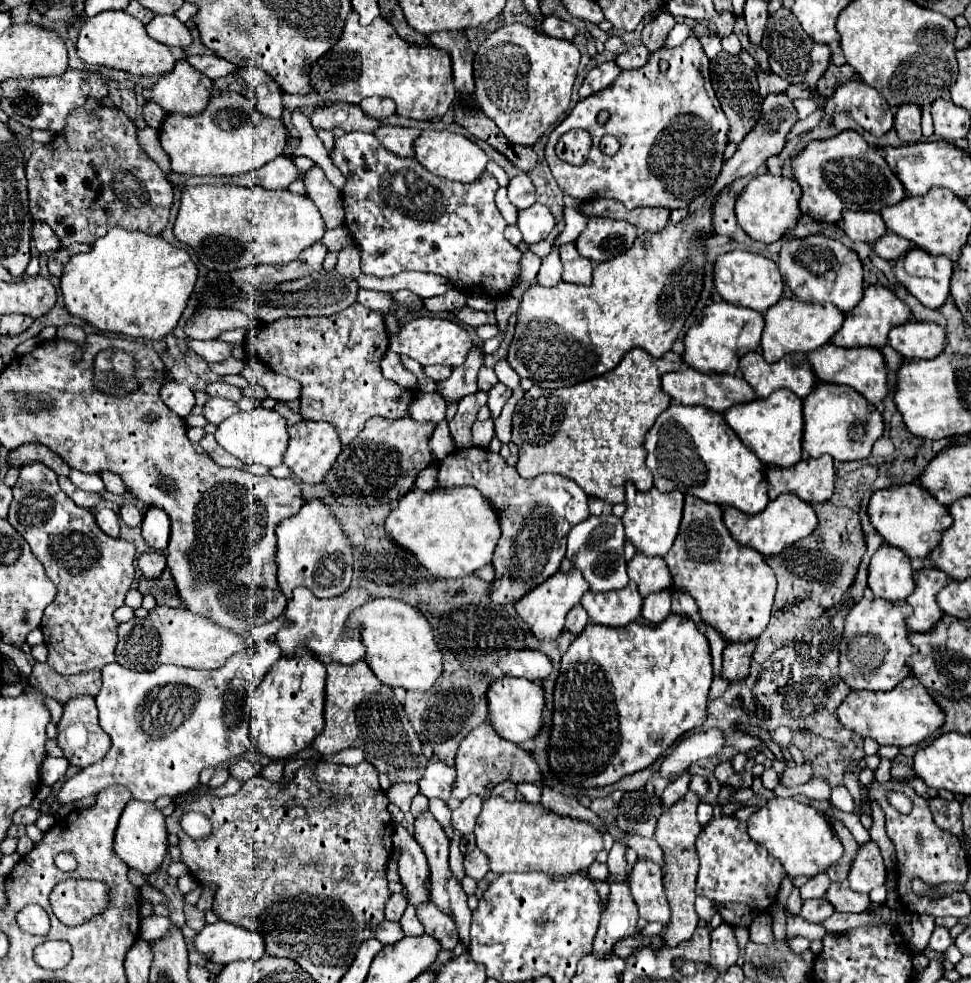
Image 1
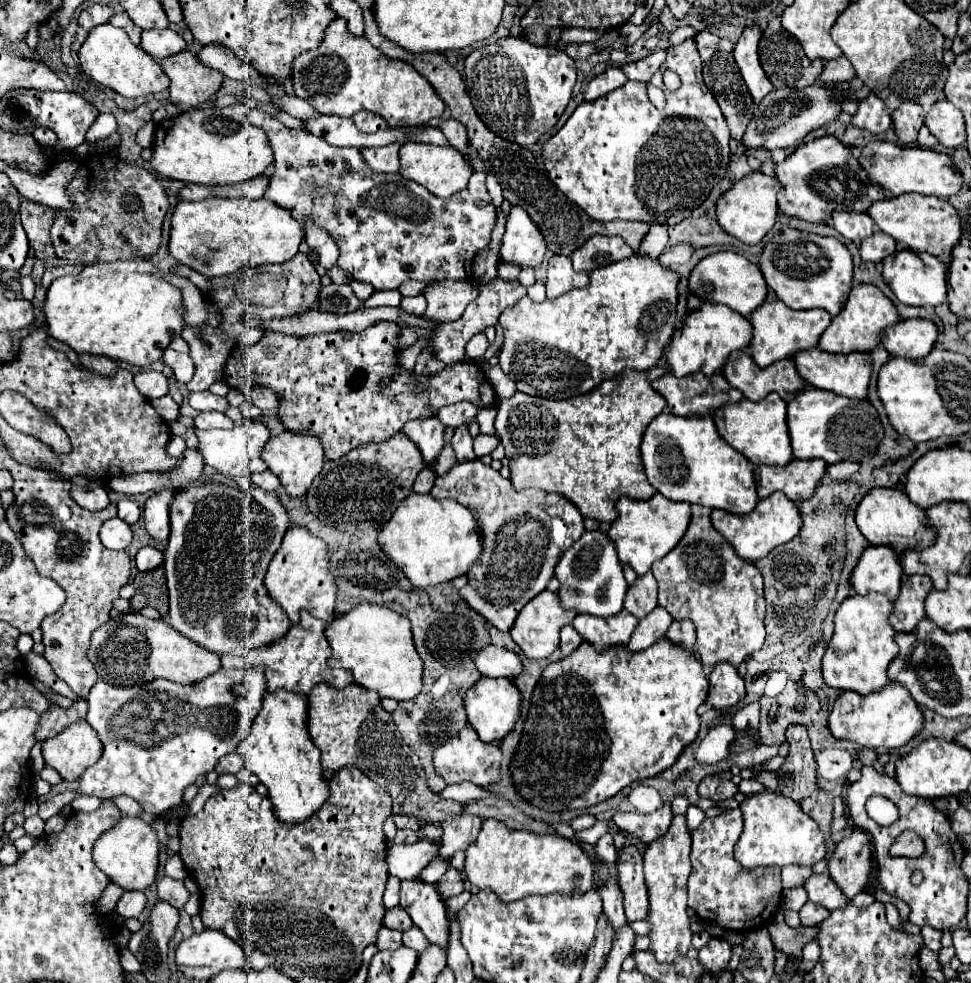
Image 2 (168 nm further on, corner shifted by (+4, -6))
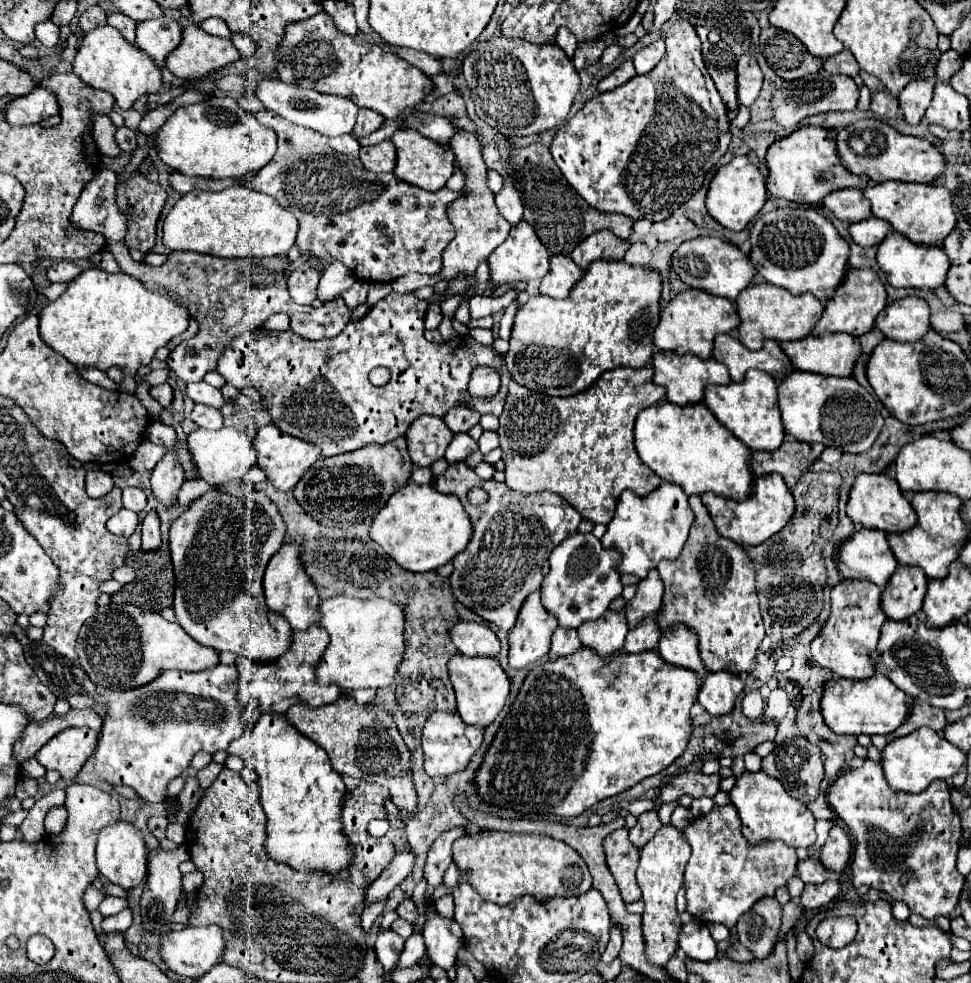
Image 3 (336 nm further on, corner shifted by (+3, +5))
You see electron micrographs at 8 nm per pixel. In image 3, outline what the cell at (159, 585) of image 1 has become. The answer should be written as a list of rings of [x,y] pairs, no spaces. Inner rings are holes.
[[[166,546],[158,548],[158,550],[140,550],[140,552],[128,552],[126,554],[126,564],[132,566],[134,570],[142,570],[142,574],[138,576],[138,580],[126,586],[122,586],[120,592],[112,594],[112,602],[114,604],[138,604],[142,608],[148,608],[152,612],[160,612],[162,608],[172,606],[174,600],[174,568],[172,568],[172,560],[170,560],[170,550]]]

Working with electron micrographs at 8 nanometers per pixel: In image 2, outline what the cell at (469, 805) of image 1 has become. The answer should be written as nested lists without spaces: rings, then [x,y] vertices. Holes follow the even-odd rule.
[[[421,839],[411,845],[391,845],[387,849],[387,865],[389,873],[397,879],[415,879],[421,869],[437,855],[437,841],[429,843],[429,839]]]

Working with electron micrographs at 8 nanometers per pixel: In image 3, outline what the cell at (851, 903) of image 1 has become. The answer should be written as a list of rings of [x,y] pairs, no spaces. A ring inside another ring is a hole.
[[[816,858],[800,860],[796,866],[796,874],[802,878],[804,884],[822,884],[826,878],[836,878],[836,872],[828,872],[826,868],[822,868],[820,860]]]

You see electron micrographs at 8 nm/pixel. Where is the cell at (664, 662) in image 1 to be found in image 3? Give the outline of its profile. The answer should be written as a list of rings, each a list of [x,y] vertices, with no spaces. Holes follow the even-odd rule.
[[[580,648],[580,652],[574,652],[570,656],[558,658],[554,662],[544,662],[544,664],[536,664],[516,700],[512,702],[506,718],[502,720],[492,744],[488,746],[488,750],[484,752],[484,760],[478,766],[476,774],[474,774],[474,788],[476,794],[492,806],[500,806],[500,808],[508,808],[520,814],[552,814],[552,816],[560,816],[560,818],[578,818],[584,810],[588,810],[590,806],[598,804],[604,798],[622,794],[624,790],[636,786],[638,782],[642,782],[648,776],[654,776],[658,772],[662,772],[664,768],[668,768],[686,748],[690,732],[692,732],[692,718],[690,718],[690,708],[698,696],[700,690],[700,680],[694,672],[686,670],[686,668],[678,668],[678,666],[670,666],[666,664],[656,652],[642,652],[642,654],[626,654],[626,652],[616,652],[610,658],[600,658],[594,654],[594,650],[590,648]]]

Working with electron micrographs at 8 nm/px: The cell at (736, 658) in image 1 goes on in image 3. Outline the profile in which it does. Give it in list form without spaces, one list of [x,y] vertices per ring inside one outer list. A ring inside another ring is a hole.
[[[712,672],[708,674],[706,682],[700,688],[698,702],[706,708],[708,714],[722,716],[734,708],[736,698],[742,690],[744,690],[742,678],[730,676],[730,672]]]

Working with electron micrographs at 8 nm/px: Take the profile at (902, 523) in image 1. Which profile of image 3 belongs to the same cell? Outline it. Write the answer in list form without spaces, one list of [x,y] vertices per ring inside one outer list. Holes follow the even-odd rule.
[[[858,474],[852,488],[850,488],[850,494],[848,494],[846,512],[856,526],[876,528],[876,530],[884,530],[884,532],[910,530],[918,520],[914,508],[902,496],[896,480],[886,474]]]

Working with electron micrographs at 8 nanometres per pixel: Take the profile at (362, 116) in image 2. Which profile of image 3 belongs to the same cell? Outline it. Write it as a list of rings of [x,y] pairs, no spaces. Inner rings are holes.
[[[362,108],[360,112],[358,112],[358,120],[356,120],[356,126],[354,126],[354,136],[356,138],[364,138],[364,136],[368,136],[368,134],[372,134],[374,130],[378,130],[380,128],[380,124],[382,124],[382,116],[378,116],[378,112],[374,112],[374,110],[366,110],[366,108]]]

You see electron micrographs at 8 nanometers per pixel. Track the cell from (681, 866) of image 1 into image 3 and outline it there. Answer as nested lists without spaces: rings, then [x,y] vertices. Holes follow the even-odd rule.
[[[672,824],[662,826],[654,836],[654,840],[650,840],[640,850],[636,880],[642,890],[642,900],[646,906],[642,912],[642,934],[646,942],[646,960],[650,964],[664,966],[678,948],[680,918],[676,910],[676,894],[684,882],[684,868],[688,858],[690,858],[690,844],[682,836],[682,832],[676,830]]]

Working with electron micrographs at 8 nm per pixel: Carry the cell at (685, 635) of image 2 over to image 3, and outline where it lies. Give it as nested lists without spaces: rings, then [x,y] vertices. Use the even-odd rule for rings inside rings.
[[[678,624],[678,626],[674,626],[672,632],[662,634],[658,652],[660,652],[662,660],[666,660],[668,664],[682,666],[682,668],[688,668],[688,670],[696,672],[700,682],[706,680],[708,670],[704,668],[702,658],[698,656],[696,634],[692,630],[688,630],[686,626]]]

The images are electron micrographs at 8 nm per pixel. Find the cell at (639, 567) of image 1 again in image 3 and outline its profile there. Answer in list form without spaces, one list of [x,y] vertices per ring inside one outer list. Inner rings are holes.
[[[654,570],[654,572],[650,572],[650,576],[646,576],[646,580],[642,580],[638,584],[636,596],[630,602],[626,602],[626,606],[624,606],[630,630],[636,628],[646,616],[658,612],[658,608],[662,604],[662,594],[664,594],[664,586],[662,586],[658,572]]]

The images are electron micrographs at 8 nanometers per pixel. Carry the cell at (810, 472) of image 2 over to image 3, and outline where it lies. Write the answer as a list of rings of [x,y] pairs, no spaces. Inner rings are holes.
[[[784,440],[774,452],[752,452],[750,468],[754,476],[778,472],[788,488],[794,488],[798,478],[820,458],[822,444],[806,444],[798,440]]]

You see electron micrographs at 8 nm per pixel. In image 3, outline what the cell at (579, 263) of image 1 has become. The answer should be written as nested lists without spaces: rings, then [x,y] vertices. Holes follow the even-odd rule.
[[[556,254],[550,258],[550,272],[542,278],[540,294],[550,298],[566,298],[582,274],[584,270],[578,268],[568,254]]]

